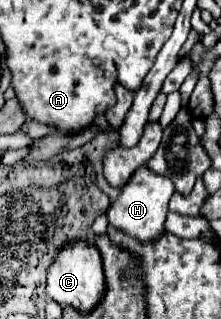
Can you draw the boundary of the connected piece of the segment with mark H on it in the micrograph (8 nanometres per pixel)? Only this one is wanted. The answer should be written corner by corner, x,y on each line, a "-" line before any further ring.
140,167
132,175
130,183
126,183
122,187
120,197
110,205
108,225
122,231
124,235
130,235
132,239
138,239
140,243
152,243
152,241
160,239
162,233
166,233
164,221
166,221
168,201
170,201
172,193
174,193
174,185
170,183
170,179
152,173
148,167

